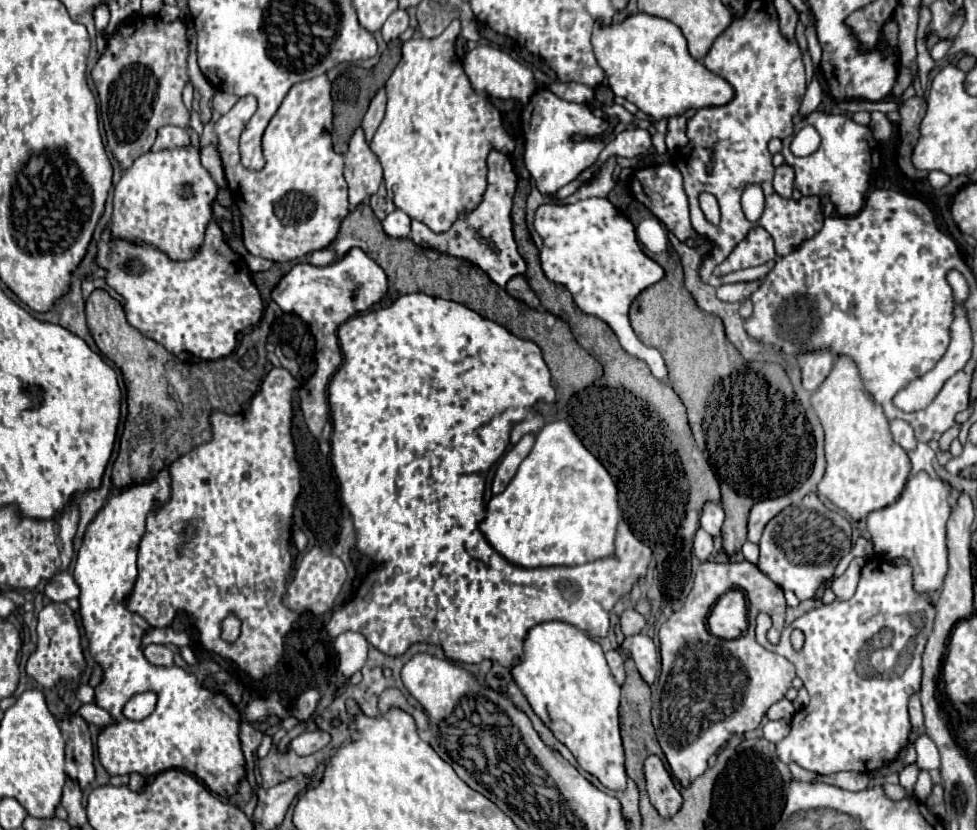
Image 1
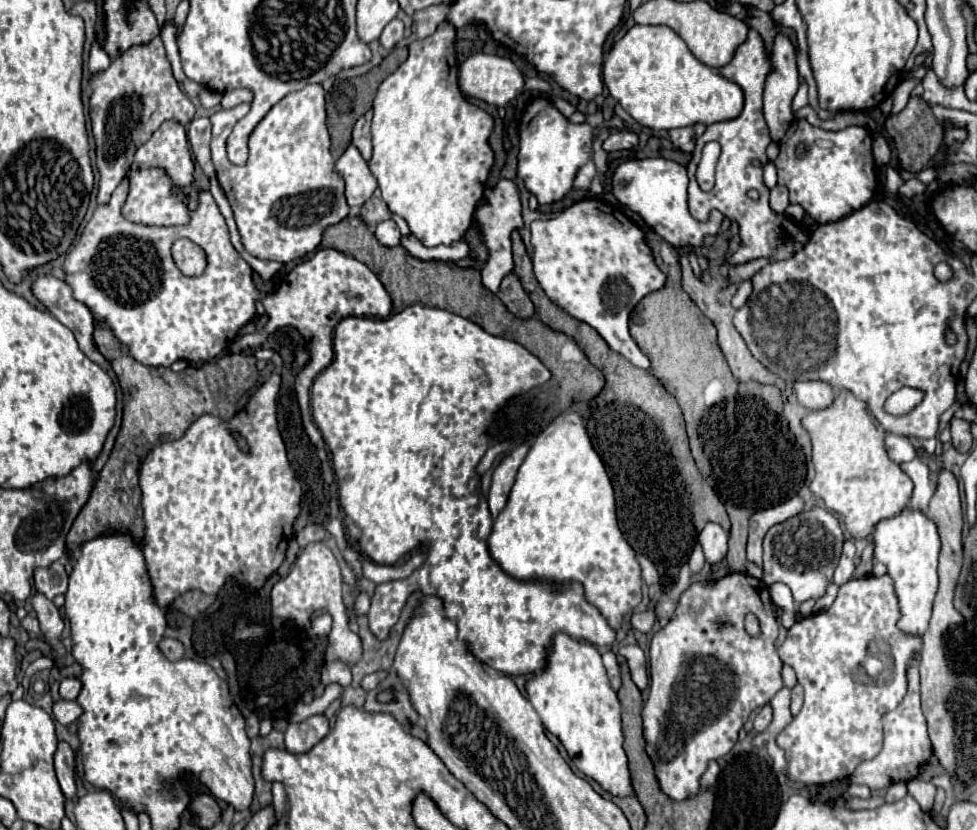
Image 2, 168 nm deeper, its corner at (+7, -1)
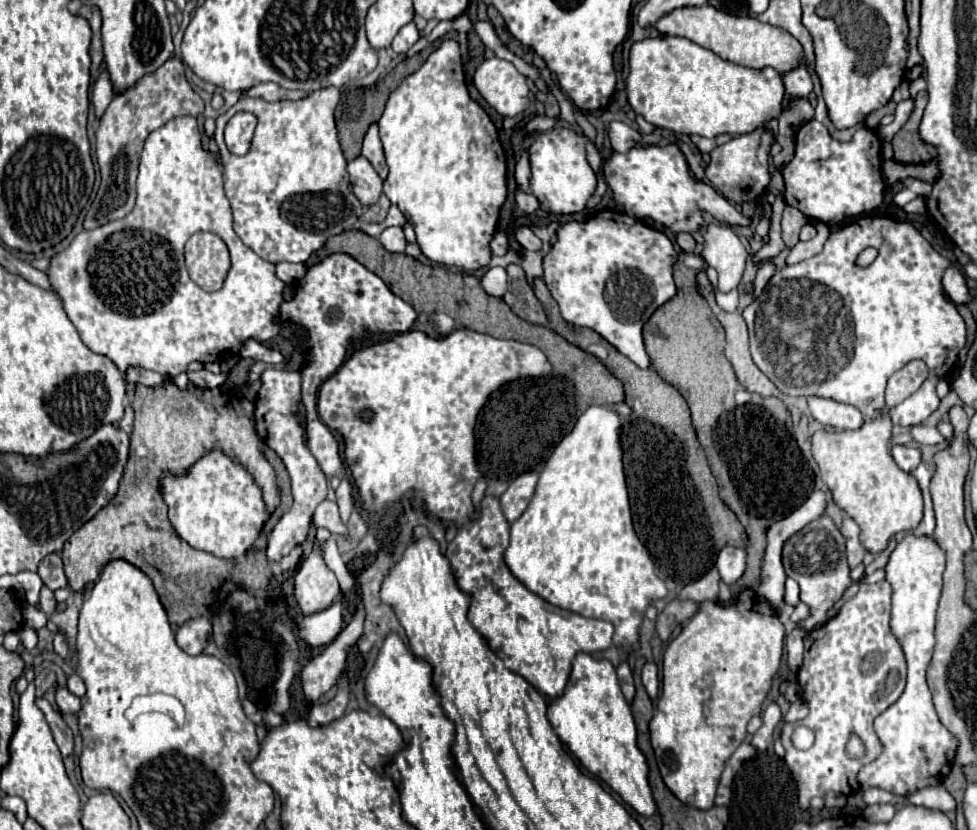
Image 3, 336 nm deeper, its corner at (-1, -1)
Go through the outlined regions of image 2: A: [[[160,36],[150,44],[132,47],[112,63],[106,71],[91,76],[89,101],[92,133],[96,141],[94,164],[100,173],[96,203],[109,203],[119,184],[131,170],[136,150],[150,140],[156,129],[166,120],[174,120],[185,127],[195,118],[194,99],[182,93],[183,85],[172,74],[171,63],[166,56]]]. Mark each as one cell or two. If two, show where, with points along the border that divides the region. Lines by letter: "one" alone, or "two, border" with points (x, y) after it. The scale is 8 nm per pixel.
A: one

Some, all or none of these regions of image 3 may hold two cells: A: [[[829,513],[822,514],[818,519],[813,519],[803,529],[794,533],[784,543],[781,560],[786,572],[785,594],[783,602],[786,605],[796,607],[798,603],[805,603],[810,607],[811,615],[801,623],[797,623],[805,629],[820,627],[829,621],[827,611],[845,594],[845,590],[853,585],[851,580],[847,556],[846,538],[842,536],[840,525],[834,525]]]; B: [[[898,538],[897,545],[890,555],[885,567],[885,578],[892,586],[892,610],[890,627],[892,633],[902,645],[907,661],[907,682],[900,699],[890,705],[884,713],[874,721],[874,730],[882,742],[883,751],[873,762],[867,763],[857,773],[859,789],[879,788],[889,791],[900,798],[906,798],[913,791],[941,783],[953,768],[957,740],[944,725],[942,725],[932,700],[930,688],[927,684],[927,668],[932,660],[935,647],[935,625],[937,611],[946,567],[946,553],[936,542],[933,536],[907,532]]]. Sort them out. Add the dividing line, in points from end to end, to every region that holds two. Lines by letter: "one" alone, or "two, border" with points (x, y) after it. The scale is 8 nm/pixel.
A: two, border (787, 578), (790, 577), (796, 583), (799, 591), (798, 597), (801, 602)
B: one

